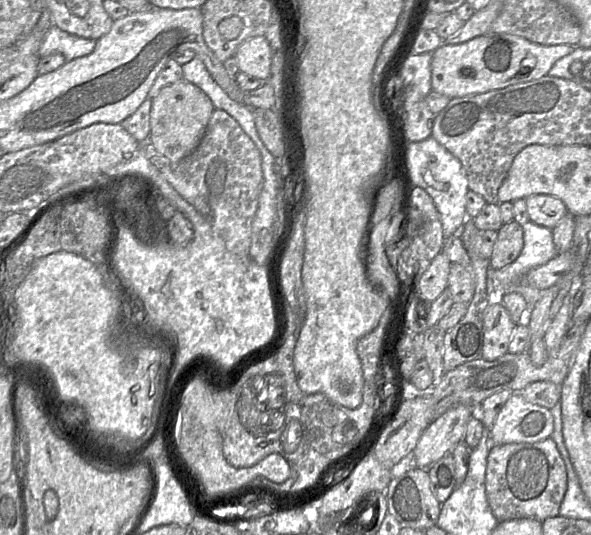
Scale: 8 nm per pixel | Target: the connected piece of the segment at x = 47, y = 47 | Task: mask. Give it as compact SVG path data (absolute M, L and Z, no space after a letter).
M51 25L44 34L39 47L39 58L52 53L60 53L66 61L83 57L92 53L97 40L87 39L62 31L55 25Z

